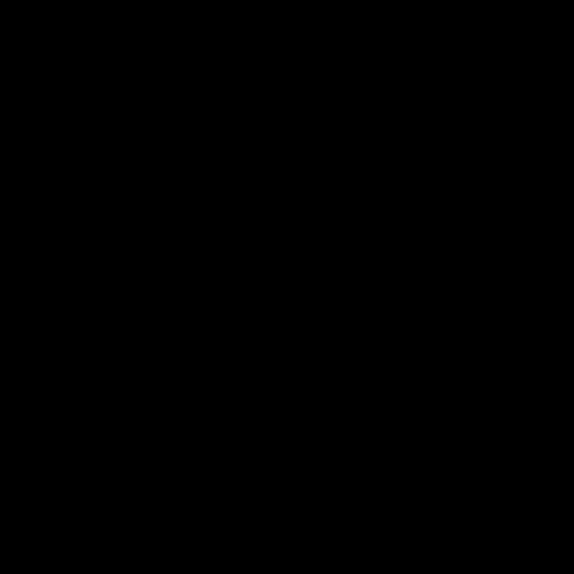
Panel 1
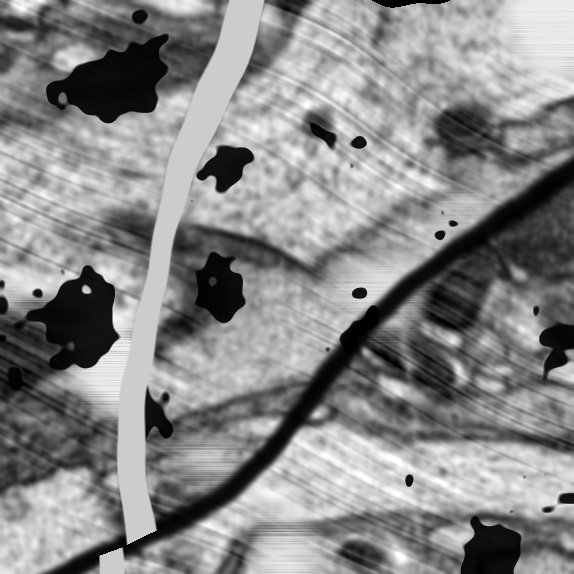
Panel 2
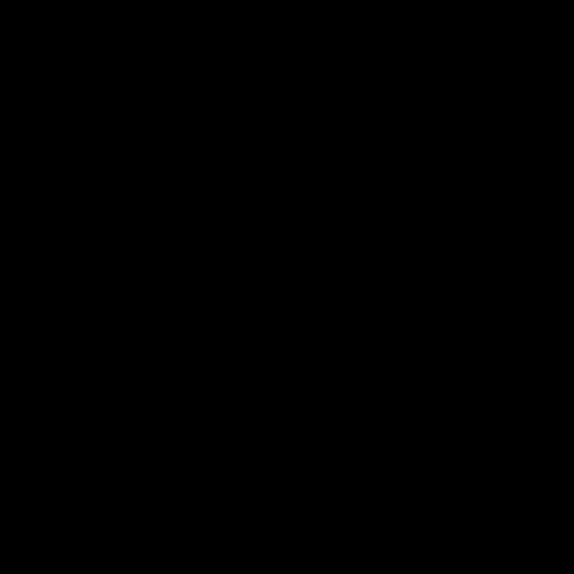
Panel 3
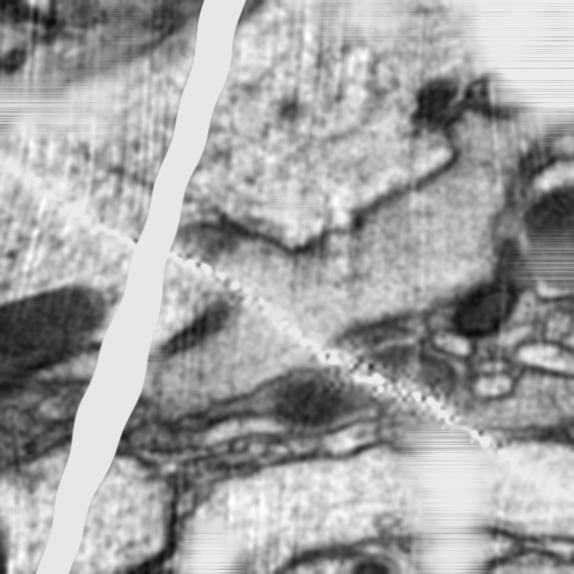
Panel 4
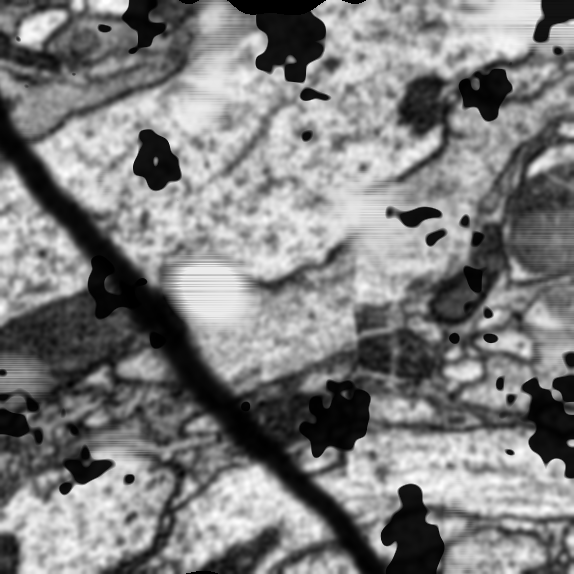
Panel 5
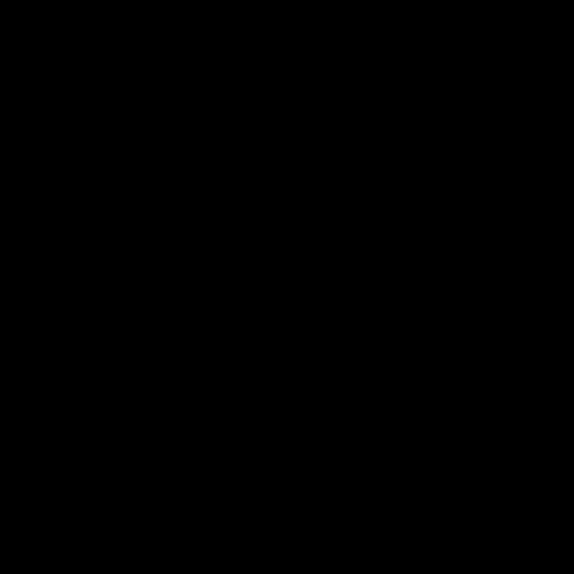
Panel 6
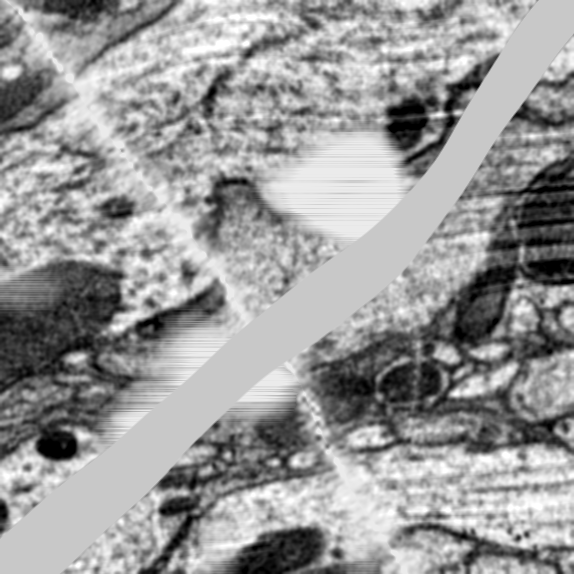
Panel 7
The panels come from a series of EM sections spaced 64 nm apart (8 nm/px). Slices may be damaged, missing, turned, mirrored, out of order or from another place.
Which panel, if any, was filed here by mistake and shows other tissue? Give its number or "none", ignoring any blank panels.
none

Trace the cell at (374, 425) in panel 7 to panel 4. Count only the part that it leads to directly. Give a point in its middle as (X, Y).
(359, 434)

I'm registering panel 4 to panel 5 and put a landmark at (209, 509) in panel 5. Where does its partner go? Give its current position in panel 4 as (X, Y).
(215, 518)

